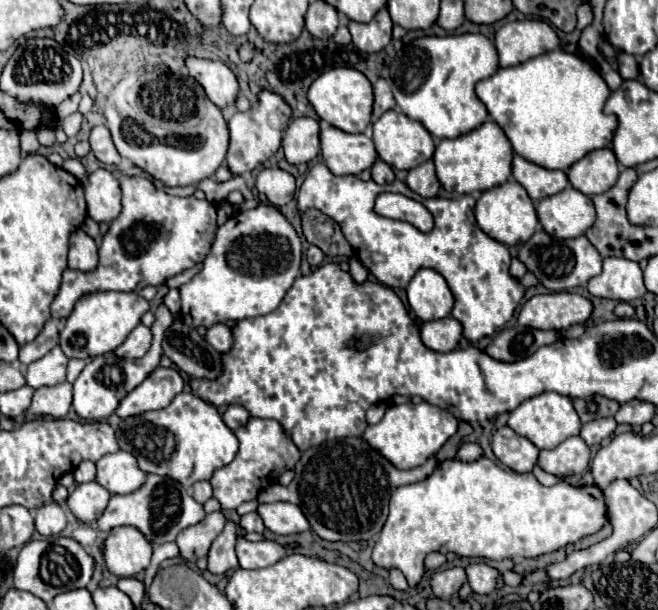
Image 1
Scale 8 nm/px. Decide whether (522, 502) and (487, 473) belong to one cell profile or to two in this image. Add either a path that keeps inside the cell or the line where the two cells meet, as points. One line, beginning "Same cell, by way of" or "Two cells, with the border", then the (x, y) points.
Same cell, by way of (502, 491)

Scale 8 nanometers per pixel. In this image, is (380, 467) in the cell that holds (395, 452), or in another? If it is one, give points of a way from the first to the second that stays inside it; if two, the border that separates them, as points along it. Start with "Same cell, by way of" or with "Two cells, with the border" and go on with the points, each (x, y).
Two cells, with the border (367, 442), (373, 449), (376, 449), (376, 452), (379, 452), (386, 460), (389, 460), (400, 470), (409, 470), (410, 468), (420, 466)

